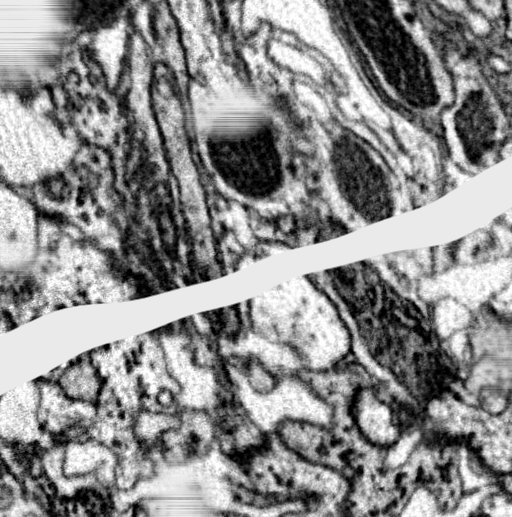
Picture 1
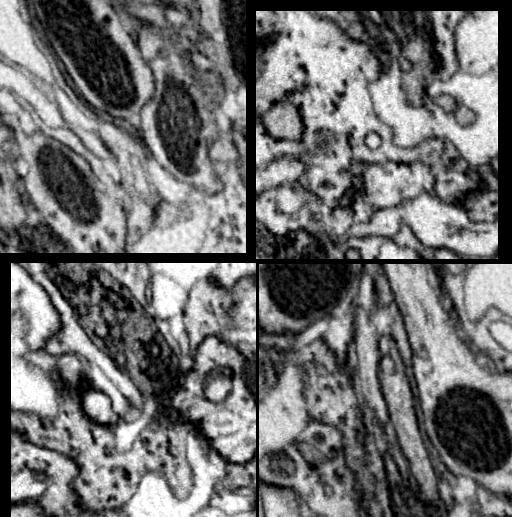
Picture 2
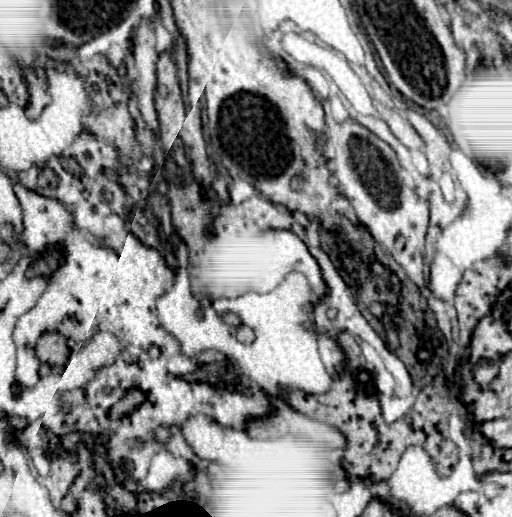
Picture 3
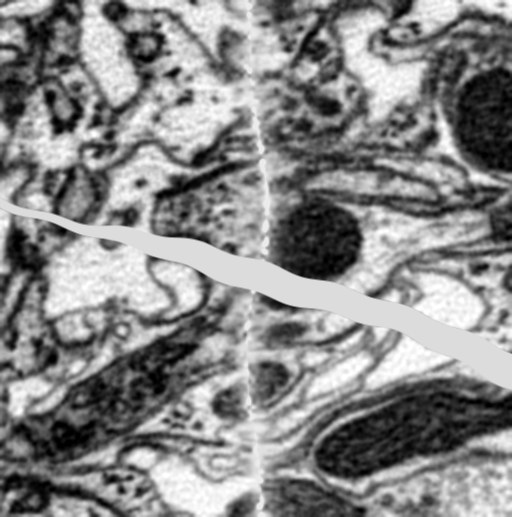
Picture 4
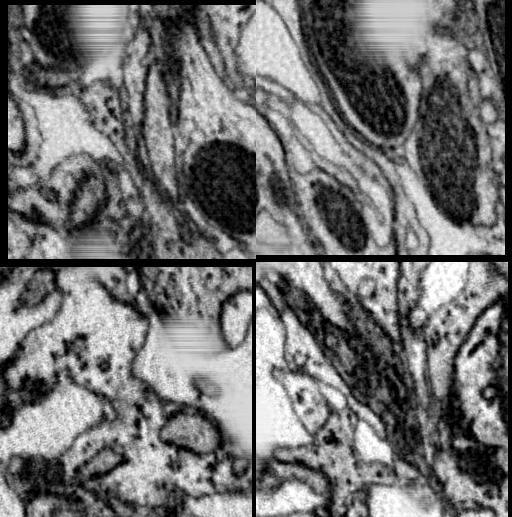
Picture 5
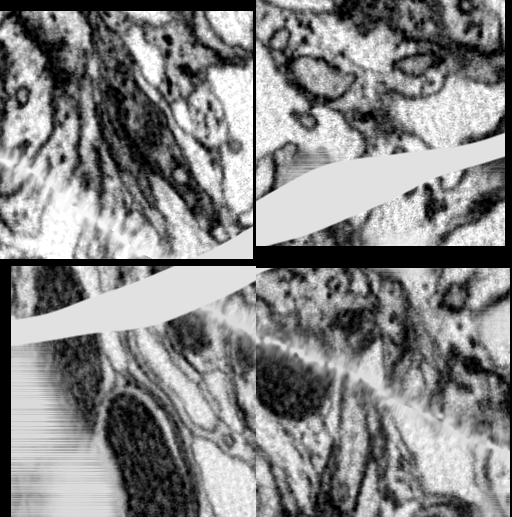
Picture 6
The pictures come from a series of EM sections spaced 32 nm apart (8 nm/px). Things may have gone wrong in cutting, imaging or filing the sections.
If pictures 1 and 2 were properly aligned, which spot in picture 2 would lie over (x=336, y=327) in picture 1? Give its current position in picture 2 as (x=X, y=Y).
(x=52, y=310)

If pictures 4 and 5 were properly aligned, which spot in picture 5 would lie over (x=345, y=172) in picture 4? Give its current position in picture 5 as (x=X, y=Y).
(x=154, y=166)

